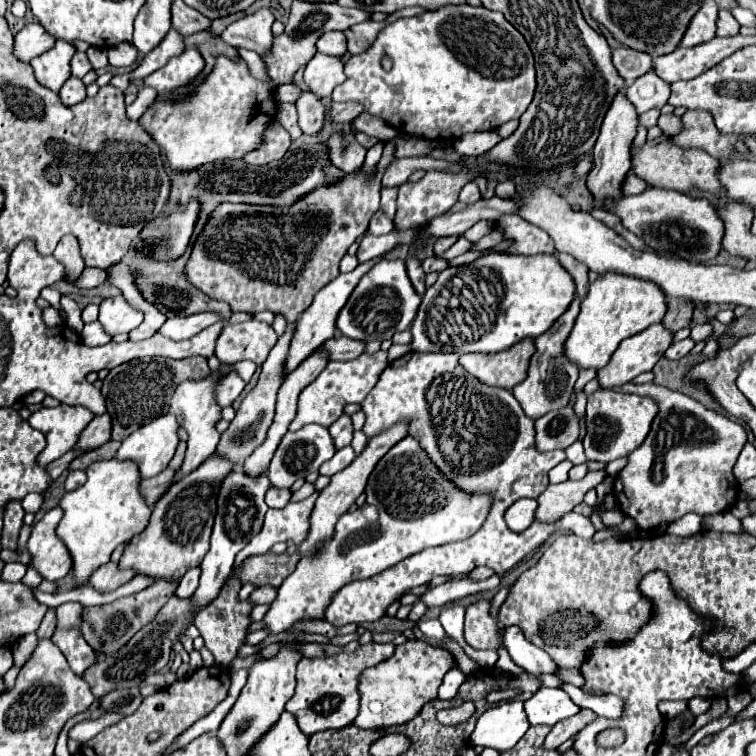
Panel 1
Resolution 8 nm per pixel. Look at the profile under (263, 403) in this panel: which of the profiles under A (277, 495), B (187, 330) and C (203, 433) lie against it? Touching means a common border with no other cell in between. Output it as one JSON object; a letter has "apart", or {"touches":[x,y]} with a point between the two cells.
{"A":"apart","B":"apart","C":{"touches":[217,443]}}

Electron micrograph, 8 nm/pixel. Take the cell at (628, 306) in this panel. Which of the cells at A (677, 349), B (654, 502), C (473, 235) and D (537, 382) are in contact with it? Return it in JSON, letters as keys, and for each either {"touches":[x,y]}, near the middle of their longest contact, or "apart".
{"A":"apart","B":"apart","C":"apart","D":{"touches":[567,337]}}

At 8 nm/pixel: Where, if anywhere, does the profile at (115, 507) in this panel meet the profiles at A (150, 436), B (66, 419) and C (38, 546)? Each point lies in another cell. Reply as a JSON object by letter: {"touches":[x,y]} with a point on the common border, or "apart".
{"A":{"touches":[133,461]},"B":"apart","C":{"touches":[61,539]}}

